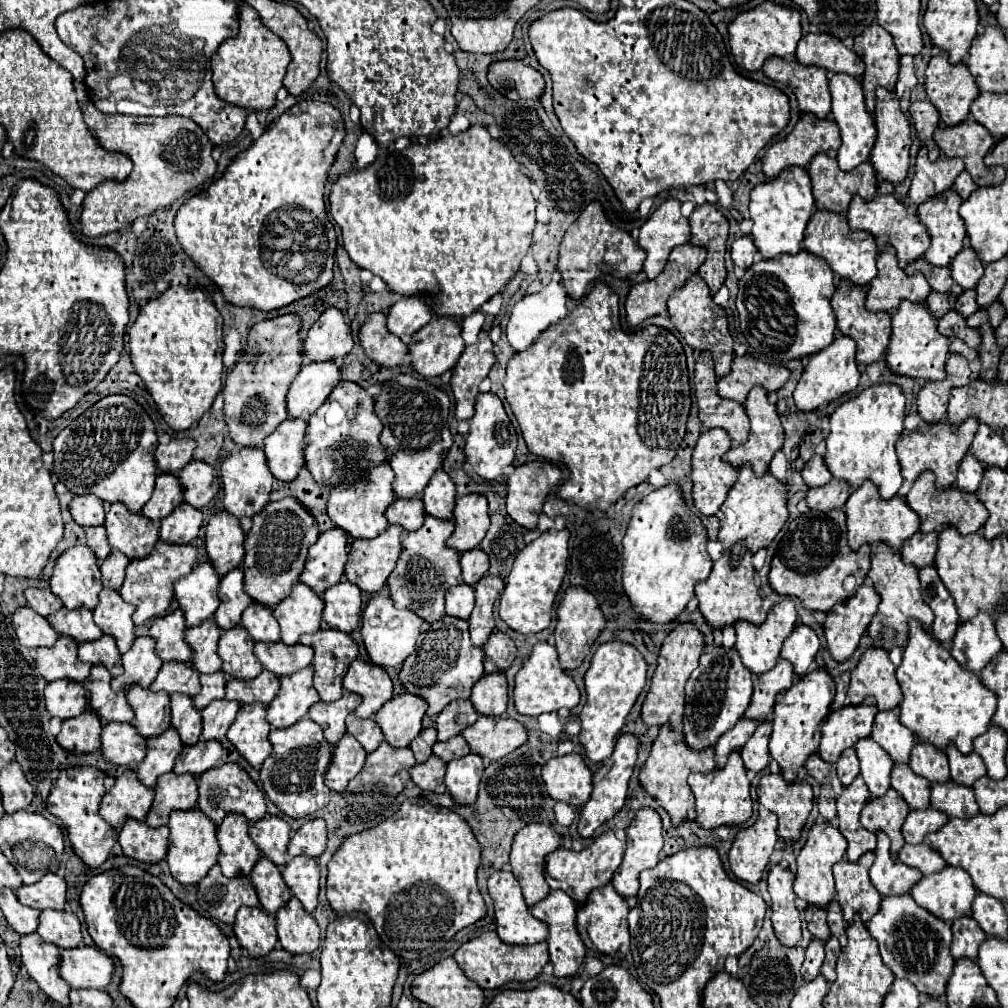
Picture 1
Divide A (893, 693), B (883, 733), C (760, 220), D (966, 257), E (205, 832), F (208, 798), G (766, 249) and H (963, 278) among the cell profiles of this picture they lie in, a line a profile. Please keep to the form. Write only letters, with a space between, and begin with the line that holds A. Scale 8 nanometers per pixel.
A
B
C G
D H
E
F

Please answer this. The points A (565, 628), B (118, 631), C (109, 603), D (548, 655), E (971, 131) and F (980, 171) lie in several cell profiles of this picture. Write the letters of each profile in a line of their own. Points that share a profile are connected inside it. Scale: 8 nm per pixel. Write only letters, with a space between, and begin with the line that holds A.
A
B C
D
E F

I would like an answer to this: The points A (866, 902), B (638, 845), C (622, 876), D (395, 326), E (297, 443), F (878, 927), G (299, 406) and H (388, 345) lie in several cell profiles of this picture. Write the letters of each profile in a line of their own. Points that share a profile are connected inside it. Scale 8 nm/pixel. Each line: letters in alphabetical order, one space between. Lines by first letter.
A
B C
D
E
F
G
H

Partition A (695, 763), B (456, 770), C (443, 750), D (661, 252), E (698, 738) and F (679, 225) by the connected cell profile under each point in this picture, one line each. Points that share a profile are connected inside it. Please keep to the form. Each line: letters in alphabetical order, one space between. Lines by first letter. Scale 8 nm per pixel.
A
B
C
D F
E

